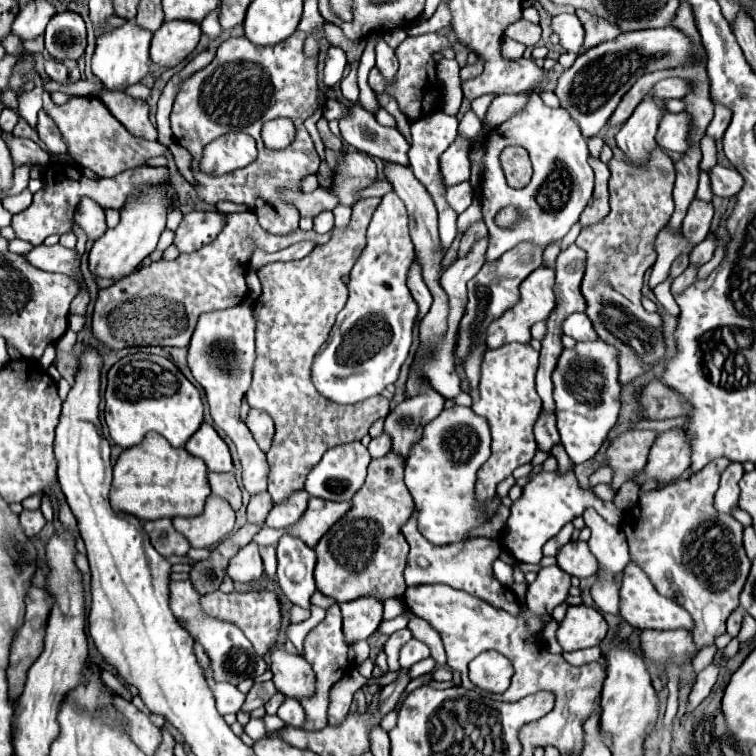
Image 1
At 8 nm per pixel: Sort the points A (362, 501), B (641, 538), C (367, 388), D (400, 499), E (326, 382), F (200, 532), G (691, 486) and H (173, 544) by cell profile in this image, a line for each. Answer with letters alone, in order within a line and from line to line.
A D
B G
C E
F
H

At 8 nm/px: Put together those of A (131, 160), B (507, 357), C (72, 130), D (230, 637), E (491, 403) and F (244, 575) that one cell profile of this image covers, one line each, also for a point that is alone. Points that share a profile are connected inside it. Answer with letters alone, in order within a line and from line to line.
A C
B E
D
F

